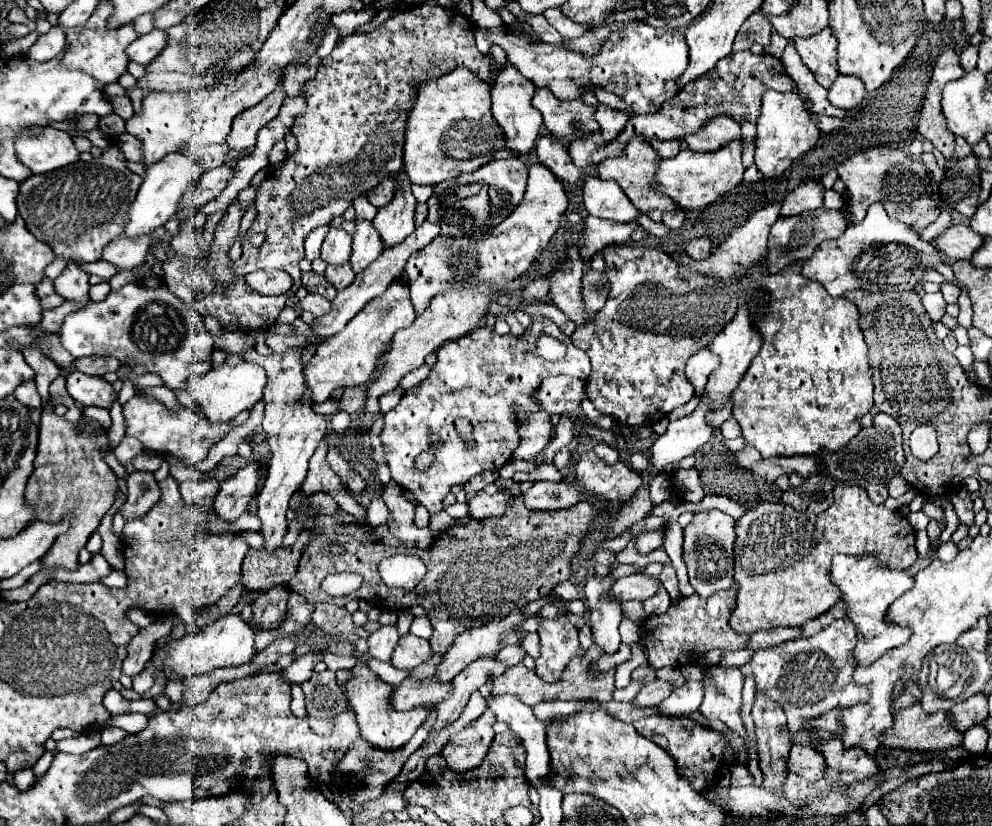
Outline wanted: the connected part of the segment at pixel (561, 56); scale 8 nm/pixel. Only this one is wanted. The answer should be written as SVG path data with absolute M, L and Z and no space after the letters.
M629 23L627 29L621 33L623 39L619 43L611 43L609 39L603 43L601 53L595 57L583 57L573 53L571 49L549 45L549 43L529 43L511 33L491 31L489 43L501 45L507 53L507 59L537 87L549 87L555 97L561 99L577 99L581 97L581 89L603 87L619 95L633 113L657 113L663 101L675 97L677 85L675 81L683 75L687 67L687 45L685 35L681 31L661 31L653 29L645 23Z

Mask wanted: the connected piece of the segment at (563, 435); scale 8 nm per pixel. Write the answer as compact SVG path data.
M561 415L561 421L559 425L555 427L555 433L553 433L553 441L547 445L547 449L543 451L543 463L551 465L553 463L553 457L555 453L569 445L569 441L573 439L573 423L571 423L571 417L569 415Z

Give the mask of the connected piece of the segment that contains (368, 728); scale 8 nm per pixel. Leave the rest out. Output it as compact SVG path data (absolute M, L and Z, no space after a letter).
M359 661L353 669L351 669L351 679L345 683L345 693L349 699L349 709L355 713L359 729L361 729L361 737L381 749L399 749L401 745L405 745L413 733L417 731L417 727L425 721L427 717L427 707L419 705L415 709L409 711L397 711L391 705L391 695L393 695L393 685L381 681L365 661Z

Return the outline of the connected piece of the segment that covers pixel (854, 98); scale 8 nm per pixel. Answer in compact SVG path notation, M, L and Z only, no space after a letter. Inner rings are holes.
M839 75L833 83L833 87L829 89L829 101L841 109L853 109L855 105L859 105L863 101L865 93L867 93L867 89L861 83L861 79L853 77L853 75Z

